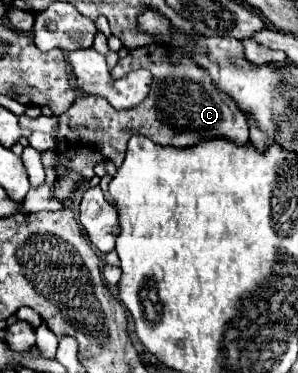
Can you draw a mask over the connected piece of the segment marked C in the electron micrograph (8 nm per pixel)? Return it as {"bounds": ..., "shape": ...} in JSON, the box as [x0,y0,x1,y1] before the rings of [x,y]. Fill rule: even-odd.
{"bounds":[59,46,249,178],"shape":[[[147,46],[143,52],[133,50],[135,60],[141,68],[153,68],[155,80],[149,96],[135,108],[115,110],[105,98],[100,96],[79,96],[71,108],[59,118],[59,164],[61,170],[81,172],[85,178],[93,178],[93,166],[103,160],[113,160],[117,166],[123,162],[127,140],[133,134],[145,134],[153,138],[157,144],[173,144],[173,146],[191,146],[203,138],[227,136],[231,140],[247,142],[249,140],[249,124],[247,118],[209,82],[209,76],[195,62],[179,62],[169,64],[165,58],[163,46]],[[163,74],[163,78],[157,78]],[[69,148],[69,152],[67,152]]]}

